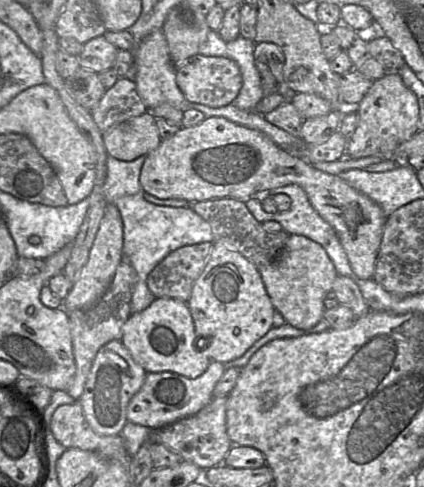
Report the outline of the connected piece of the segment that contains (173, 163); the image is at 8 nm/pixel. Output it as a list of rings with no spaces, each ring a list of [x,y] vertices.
[[[219,116],[206,117],[198,125],[195,125],[192,127],[181,127],[181,129],[177,133],[175,133],[173,136],[171,136],[168,139],[162,140],[160,145],[154,151],[150,152],[146,156],[146,160],[140,172],[140,185],[144,193],[150,194],[159,199],[178,199],[178,200],[185,200],[189,203],[197,203],[197,202],[202,202],[207,200],[223,199],[223,198],[235,199],[244,203],[246,203],[251,198],[258,198],[262,201],[263,200],[262,195],[266,195],[270,190],[274,188],[290,185],[290,184],[296,184],[305,191],[313,208],[335,230],[340,240],[340,243],[346,252],[350,266],[352,270],[354,271],[354,273],[361,279],[373,279],[378,251],[380,248],[382,237],[383,237],[384,225],[387,219],[381,207],[372,199],[370,199],[367,195],[361,193],[360,191],[355,189],[353,186],[351,186],[349,183],[347,183],[342,178],[340,178],[339,175],[329,174],[316,169],[311,163],[309,163],[305,159],[299,156],[295,156],[294,154],[291,154],[290,152],[281,148],[274,141],[272,141],[268,136],[266,136],[265,134],[257,130],[250,129],[245,126],[236,124],[234,122],[227,120],[224,117],[219,117]]]

